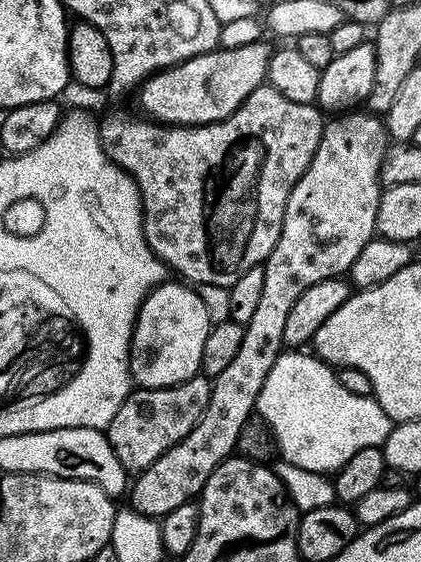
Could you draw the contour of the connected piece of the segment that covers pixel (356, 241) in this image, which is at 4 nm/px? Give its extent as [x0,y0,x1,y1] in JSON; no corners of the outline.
[127,112,387,520]

